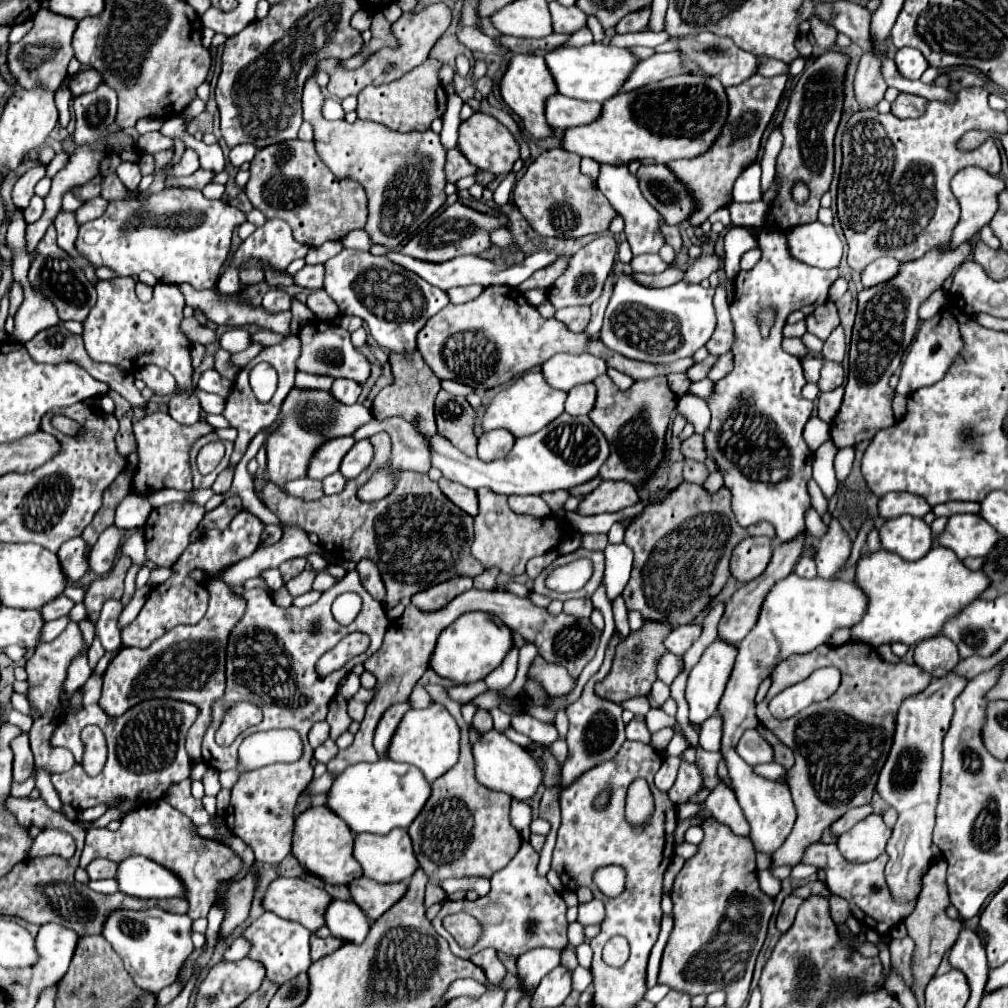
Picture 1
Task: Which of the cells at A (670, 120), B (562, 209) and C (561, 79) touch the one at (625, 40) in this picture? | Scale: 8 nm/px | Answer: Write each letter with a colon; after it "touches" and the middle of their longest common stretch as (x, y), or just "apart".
A: apart
B: apart
C: touches (617, 46)

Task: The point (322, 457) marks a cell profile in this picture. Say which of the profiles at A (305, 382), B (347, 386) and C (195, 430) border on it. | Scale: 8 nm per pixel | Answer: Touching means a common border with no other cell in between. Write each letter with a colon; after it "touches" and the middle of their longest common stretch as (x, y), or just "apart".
A: apart
B: apart
C: apart

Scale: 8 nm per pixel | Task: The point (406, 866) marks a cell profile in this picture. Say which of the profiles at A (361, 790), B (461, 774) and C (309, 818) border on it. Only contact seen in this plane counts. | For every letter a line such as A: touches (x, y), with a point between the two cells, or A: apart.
A: touches (380, 834)
B: touches (412, 848)
C: touches (354, 856)

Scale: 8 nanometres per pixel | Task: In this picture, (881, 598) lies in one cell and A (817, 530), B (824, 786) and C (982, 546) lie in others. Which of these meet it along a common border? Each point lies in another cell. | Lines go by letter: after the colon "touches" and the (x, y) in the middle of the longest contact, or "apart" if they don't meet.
A: apart
B: touches (864, 643)
C: touches (951, 551)

